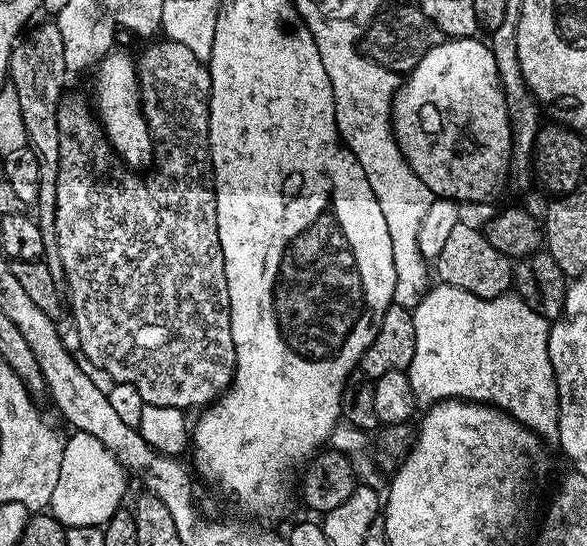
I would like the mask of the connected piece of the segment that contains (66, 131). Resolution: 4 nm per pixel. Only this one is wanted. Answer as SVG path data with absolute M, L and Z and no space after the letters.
M160 41L161 43L153 43L145 52L142 53L141 59L136 60L137 65L137 81L141 84L141 110L145 113L145 120L149 126L149 131L153 134L153 162L151 164L150 173L146 179L140 179L140 174L134 173L124 163L120 162L112 147L109 145L108 139L105 138L105 132L98 120L95 118L94 112L89 111L77 99L62 98L61 104L57 107L57 120L59 121L59 165L57 166L57 188L55 189L55 237L57 238L57 252L59 253L59 261L61 262L61 275L63 276L63 287L67 292L67 307L73 310L73 327L77 330L77 343L81 346L81 351L98 367L101 371L106 371L110 375L113 383L126 383L127 385L135 385L135 389L139 389L139 397L143 397L143 401L155 406L173 406L182 409L189 407L204 408L206 405L212 404L222 393L228 391L230 383L233 381L233 366L235 365L235 341L231 337L231 309L229 308L229 294L227 293L227 273L225 272L225 262L223 261L223 249L219 245L219 225L217 224L217 193L213 186L213 159L209 155L209 69L202 60L195 57L195 53L191 53L191 49L184 48L178 43L170 43L168 41Z

